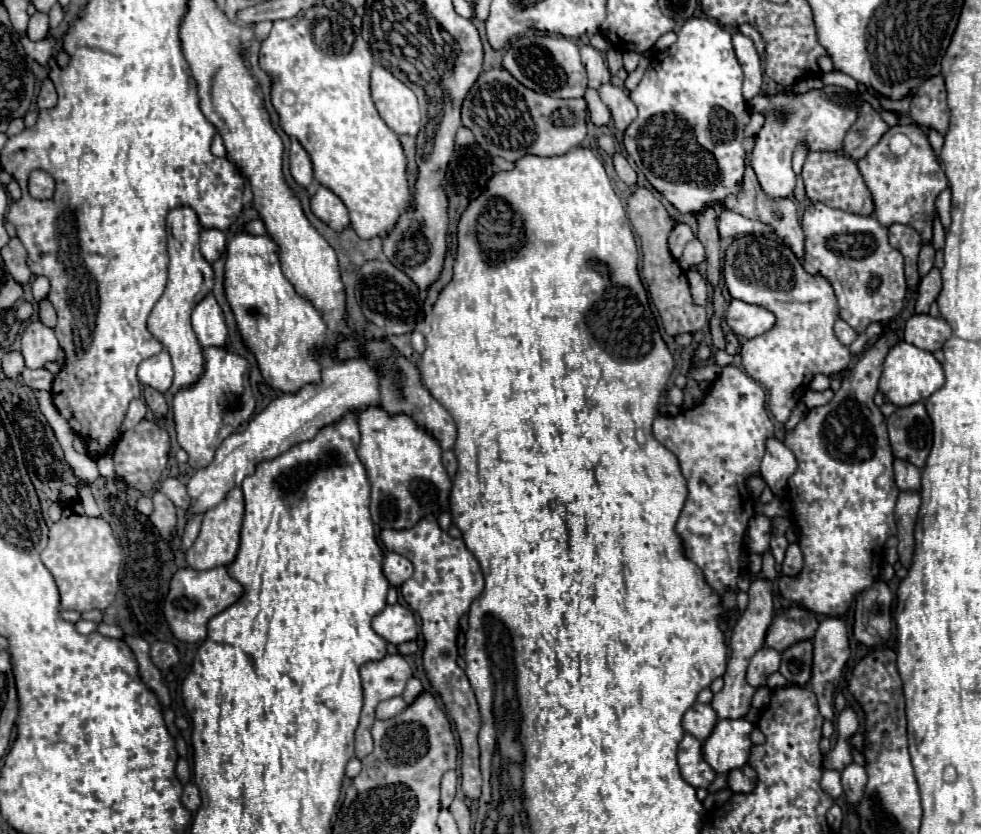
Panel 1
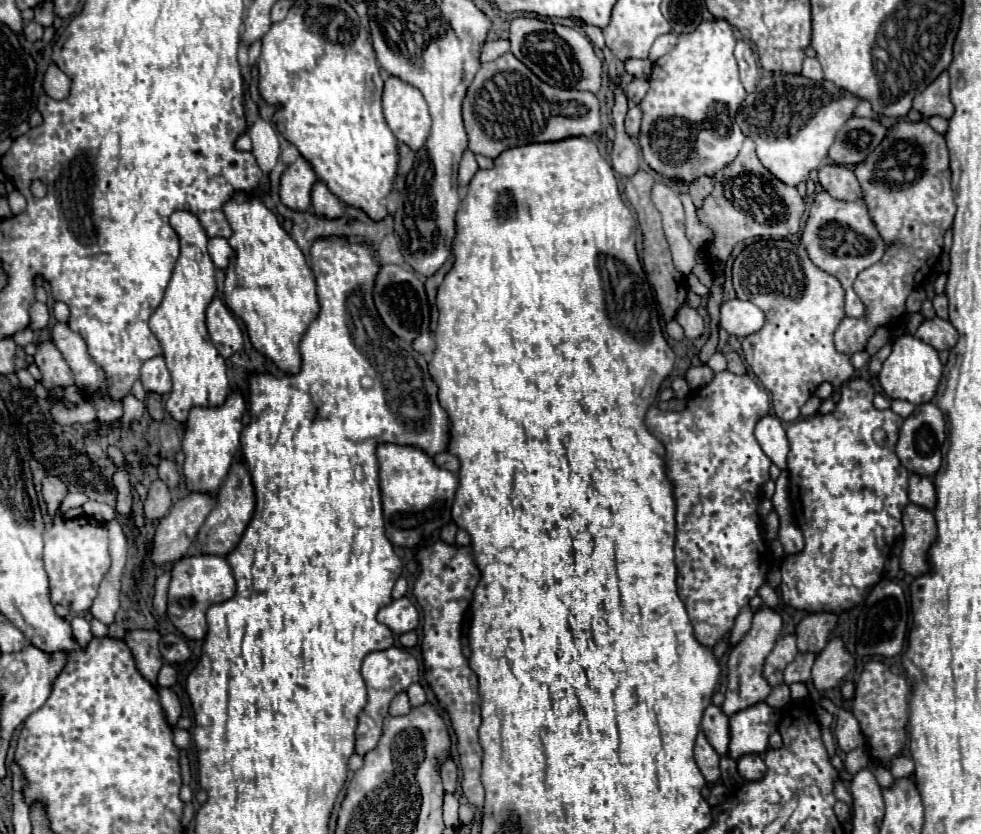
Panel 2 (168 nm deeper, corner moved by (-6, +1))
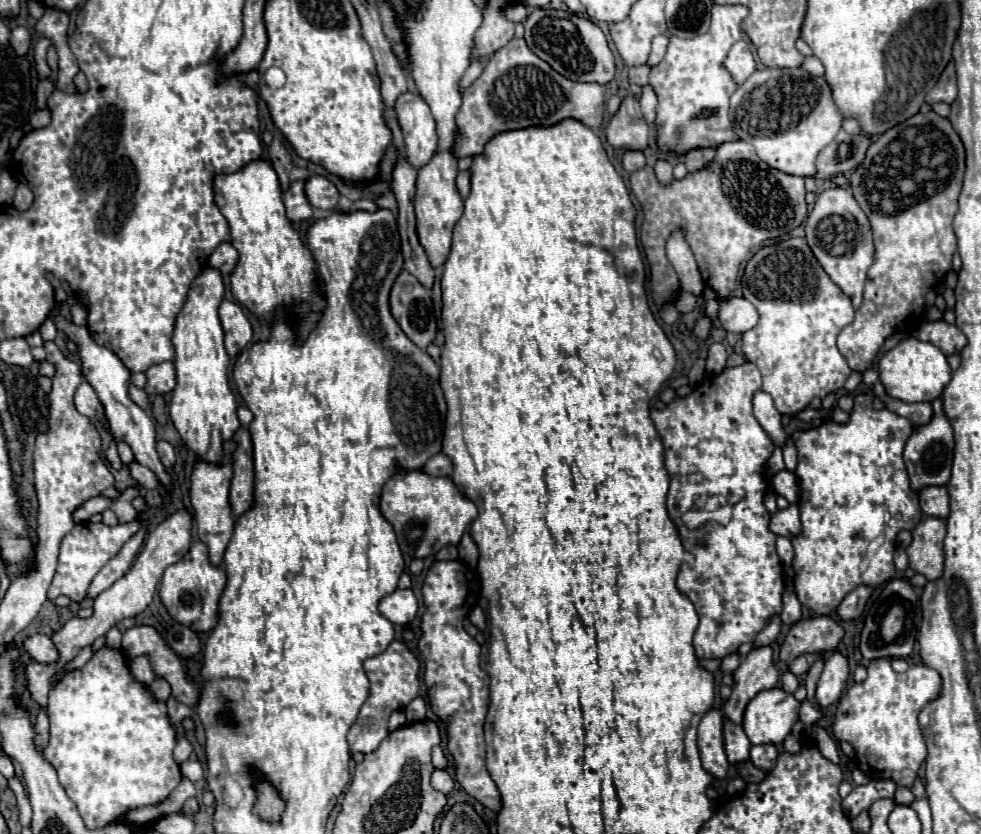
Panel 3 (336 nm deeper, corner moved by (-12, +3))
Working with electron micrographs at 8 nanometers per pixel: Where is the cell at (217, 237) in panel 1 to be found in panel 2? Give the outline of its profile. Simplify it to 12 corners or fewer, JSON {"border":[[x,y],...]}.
{"border":[[224,237],[208,239],[208,253],[218,269],[226,269],[232,249]]}

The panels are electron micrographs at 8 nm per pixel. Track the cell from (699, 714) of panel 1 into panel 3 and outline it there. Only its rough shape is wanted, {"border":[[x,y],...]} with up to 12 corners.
{"border":[[732,721],[724,723],[724,747],[730,763],[750,759],[750,741]]}

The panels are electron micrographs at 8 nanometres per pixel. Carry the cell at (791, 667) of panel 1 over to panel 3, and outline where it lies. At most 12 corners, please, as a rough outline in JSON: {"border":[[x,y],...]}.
{"border":[[812,655],[796,657],[790,671],[796,677],[804,675],[814,663]]}

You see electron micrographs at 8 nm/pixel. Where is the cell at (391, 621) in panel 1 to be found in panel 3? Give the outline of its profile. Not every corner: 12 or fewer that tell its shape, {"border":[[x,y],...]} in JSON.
{"border":[[396,589],[380,599],[378,611],[396,625],[416,617],[412,589]]}

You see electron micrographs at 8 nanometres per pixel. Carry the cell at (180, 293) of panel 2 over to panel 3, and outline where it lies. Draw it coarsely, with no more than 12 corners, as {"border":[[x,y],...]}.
{"border":[[204,269],[176,319],[170,417],[200,461],[220,463],[240,421]]}

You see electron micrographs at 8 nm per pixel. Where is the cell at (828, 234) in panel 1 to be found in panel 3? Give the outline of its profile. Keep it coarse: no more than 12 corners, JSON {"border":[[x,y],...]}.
{"border":[[848,189],[816,197],[806,239],[860,307],[872,229]]}

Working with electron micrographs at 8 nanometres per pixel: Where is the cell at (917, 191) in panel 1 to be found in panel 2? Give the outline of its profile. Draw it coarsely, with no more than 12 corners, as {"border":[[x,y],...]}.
{"border":[[898,121],[854,169],[888,243],[834,345],[894,325],[942,253],[956,205],[948,149]]}

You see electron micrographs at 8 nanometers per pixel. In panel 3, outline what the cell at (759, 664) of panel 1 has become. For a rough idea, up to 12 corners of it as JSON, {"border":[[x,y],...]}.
{"border":[[834,617],[802,619],[790,627],[780,661],[834,651],[844,625]]}

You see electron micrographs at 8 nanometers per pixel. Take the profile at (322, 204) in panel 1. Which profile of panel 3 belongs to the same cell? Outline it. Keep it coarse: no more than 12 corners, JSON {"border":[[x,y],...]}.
{"border":[[320,175],[306,181],[304,193],[312,207],[332,211],[336,187]]}

